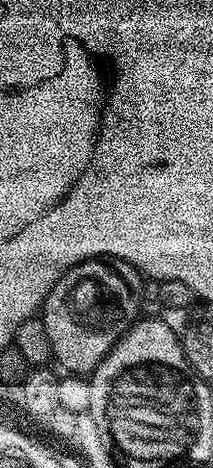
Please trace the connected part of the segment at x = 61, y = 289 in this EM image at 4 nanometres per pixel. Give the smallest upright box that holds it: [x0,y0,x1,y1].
[40,258,139,374]

